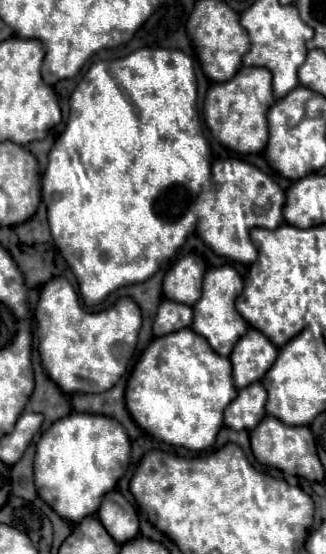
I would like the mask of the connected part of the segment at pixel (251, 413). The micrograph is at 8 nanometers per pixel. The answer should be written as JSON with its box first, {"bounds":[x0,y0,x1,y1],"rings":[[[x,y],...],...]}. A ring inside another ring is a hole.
{"bounds":[224,382,266,430],"rings":[[[260,382],[242,388],[224,412],[224,424],[232,430],[252,430],[266,416],[266,392]]]}

